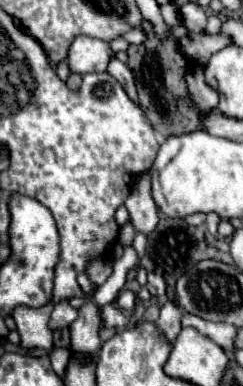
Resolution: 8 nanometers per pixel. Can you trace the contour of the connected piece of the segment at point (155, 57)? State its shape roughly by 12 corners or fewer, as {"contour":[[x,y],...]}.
{"contour":[[176,39],[130,45],[140,107],[164,137],[200,129]]}

